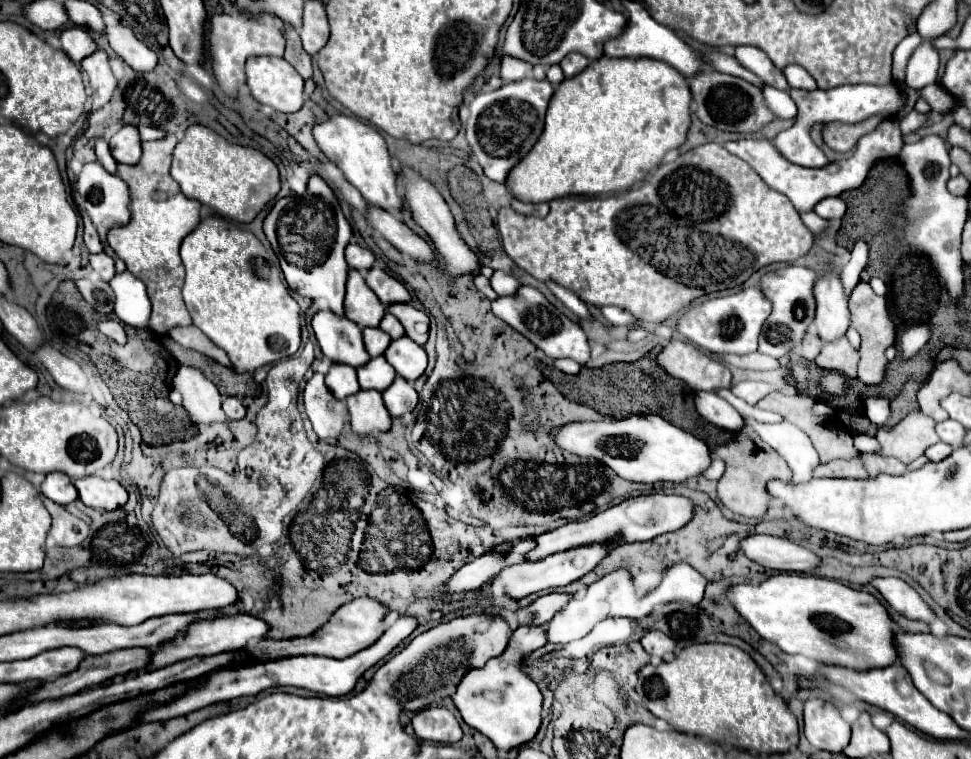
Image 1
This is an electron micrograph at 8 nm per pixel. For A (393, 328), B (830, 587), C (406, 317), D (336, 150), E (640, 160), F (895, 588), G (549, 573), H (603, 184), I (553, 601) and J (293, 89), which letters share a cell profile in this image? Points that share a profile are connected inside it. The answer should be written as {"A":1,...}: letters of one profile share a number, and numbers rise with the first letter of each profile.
{"A":1,"B":2,"C":3,"D":4,"E":5,"F":6,"G":7,"H":5,"I":8,"J":9}

